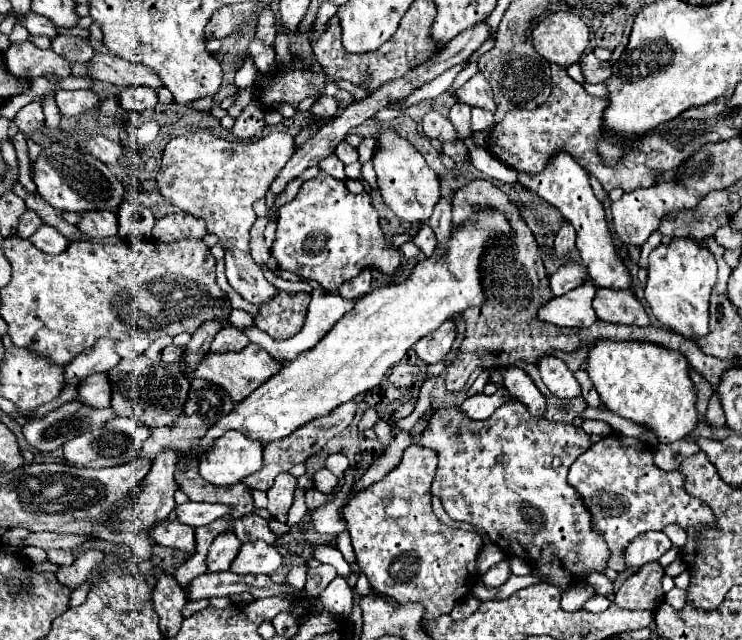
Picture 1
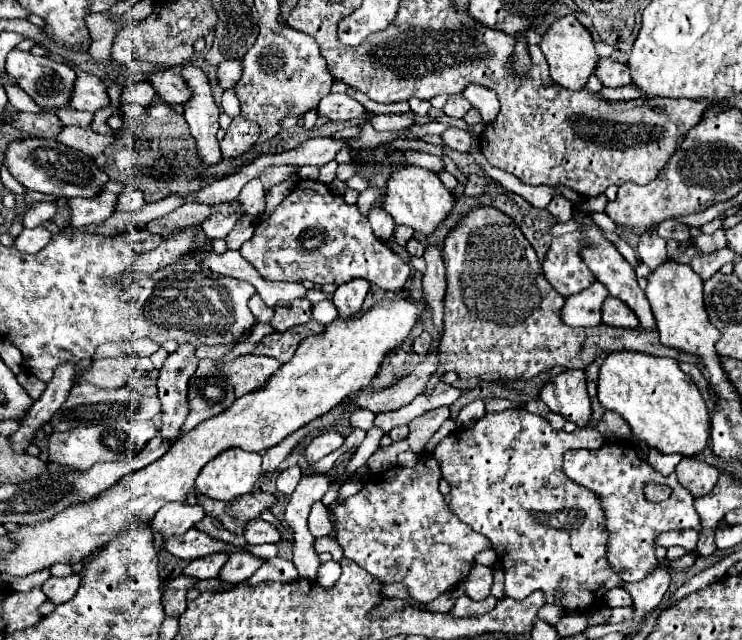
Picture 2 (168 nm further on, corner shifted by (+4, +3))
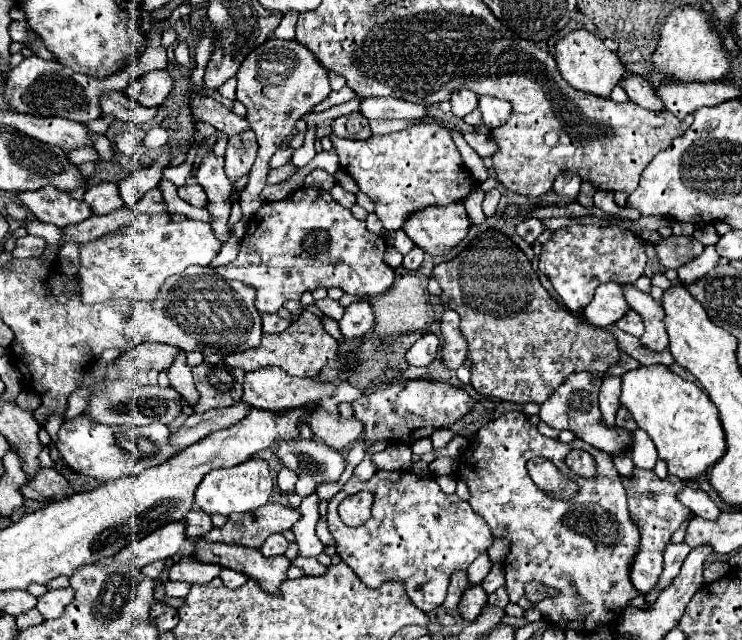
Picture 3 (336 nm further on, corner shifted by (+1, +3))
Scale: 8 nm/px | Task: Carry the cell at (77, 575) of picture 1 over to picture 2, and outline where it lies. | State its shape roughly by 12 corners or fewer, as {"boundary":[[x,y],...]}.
{"boundary":[[78,574],[48,578],[42,592],[48,602],[64,604],[80,586]]}

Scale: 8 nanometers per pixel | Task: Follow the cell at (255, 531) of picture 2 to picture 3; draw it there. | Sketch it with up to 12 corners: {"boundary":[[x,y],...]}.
{"boundary":[[271,534],[261,552],[265,556],[285,554],[287,538]]}

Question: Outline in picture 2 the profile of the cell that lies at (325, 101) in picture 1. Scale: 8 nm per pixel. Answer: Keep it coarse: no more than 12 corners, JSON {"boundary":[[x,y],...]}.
{"boundary":[[328,94],[318,116],[350,120],[370,110],[348,94]]}

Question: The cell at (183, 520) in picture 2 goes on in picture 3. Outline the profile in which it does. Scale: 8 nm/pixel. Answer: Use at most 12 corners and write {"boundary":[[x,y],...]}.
{"boundary":[[183,520],[169,522],[125,546],[115,562],[137,570],[181,550]]}

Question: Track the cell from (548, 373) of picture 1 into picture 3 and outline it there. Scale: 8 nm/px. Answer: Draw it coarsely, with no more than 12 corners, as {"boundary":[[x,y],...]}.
{"boundary":[[575,372],[541,404],[551,428],[609,454],[631,434],[609,430],[597,406],[601,378]]}

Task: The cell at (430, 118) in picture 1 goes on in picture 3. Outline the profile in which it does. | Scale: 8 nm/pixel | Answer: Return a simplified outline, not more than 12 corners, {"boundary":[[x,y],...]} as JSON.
{"boundary":[[463,134],[467,144],[481,156],[497,150],[489,134]]}

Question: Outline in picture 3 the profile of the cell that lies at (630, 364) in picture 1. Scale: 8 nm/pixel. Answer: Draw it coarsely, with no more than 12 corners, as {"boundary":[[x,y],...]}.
{"boundary":[[663,364],[621,376],[619,404],[699,478],[725,452],[719,412]]}

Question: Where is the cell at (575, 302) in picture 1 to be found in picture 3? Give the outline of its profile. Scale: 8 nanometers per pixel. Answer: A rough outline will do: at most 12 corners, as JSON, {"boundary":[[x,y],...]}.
{"boundary":[[607,282],[581,314],[589,324],[607,328],[629,304],[621,286]]}

